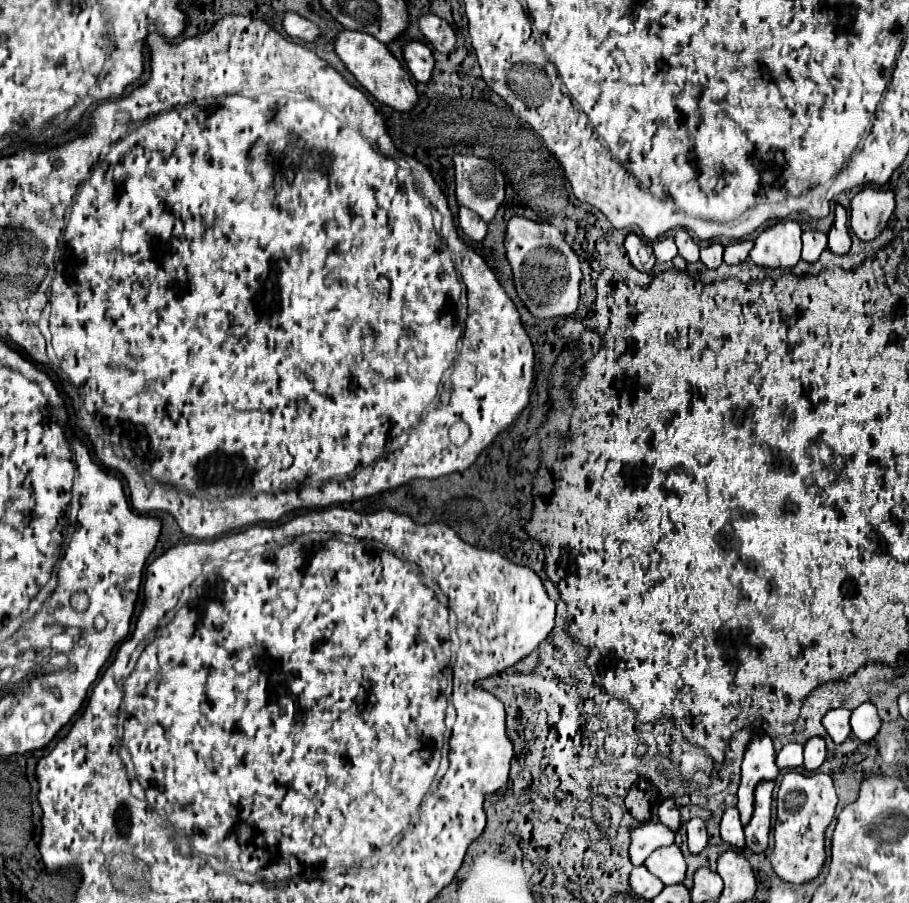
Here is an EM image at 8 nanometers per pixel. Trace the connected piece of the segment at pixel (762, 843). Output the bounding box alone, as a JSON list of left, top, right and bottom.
[745,781,775,853]

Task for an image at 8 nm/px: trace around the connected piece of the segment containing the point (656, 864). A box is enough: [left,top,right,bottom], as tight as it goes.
[645,843,687,885]

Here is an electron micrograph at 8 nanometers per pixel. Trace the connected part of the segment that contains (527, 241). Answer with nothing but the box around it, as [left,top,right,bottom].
[507,217,581,319]

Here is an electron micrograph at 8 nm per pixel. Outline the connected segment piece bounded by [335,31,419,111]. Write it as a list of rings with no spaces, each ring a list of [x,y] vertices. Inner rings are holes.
[[[341,31],[335,39],[335,51],[347,69],[357,77],[357,81],[383,105],[393,107],[395,111],[411,111],[419,103],[419,95],[411,83],[409,73],[393,57],[393,53],[369,33],[363,31]]]

